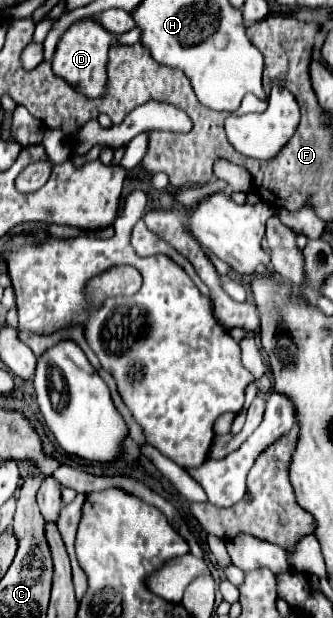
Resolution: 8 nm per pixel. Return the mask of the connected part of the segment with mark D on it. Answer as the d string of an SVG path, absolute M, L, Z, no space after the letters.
M79 20L69 26L69 30L61 36L55 56L53 56L53 72L61 76L67 84L79 86L83 94L89 94L89 98L103 98L107 94L107 50L111 44L109 32L101 28L99 24L93 24L93 20Z

